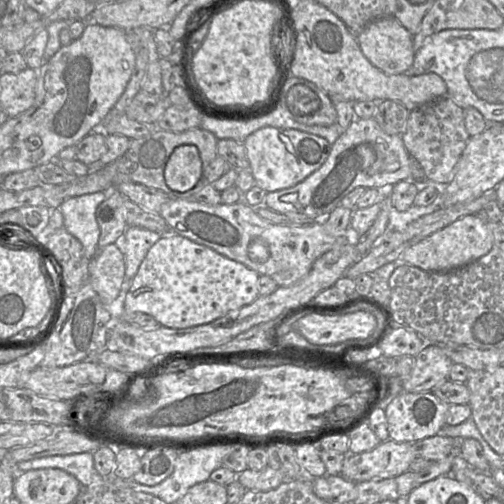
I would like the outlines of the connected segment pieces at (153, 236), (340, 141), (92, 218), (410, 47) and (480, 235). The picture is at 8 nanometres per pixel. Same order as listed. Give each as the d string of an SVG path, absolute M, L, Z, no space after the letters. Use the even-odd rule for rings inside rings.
M128 226L115 242L124 255L125 277L130 281L130 285L149 249L161 238L162 235L159 233Z
M374 118L355 119L345 131L342 131L340 137L332 145L327 160L318 170L291 188L267 193L263 206L281 214L297 213L314 221L321 221L335 208L340 207L341 200L357 187L378 188L386 191L403 180L412 180L411 159L402 136L386 133Z
M96 192L65 199L59 207L64 228L82 244L92 259L98 253L100 227L96 219L97 207L107 198L107 192Z
M394 16L372 21L355 35L364 56L387 75L405 74L411 68L416 54L413 35Z
M469 214L409 247L398 260L425 271L446 272L478 260L493 247L493 235L487 227L486 220L482 215Z

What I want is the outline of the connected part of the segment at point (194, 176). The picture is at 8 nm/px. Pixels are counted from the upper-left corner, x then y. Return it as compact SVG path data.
M194 145L176 147L170 155L164 169L166 185L176 192L193 189L202 176L202 161Z

